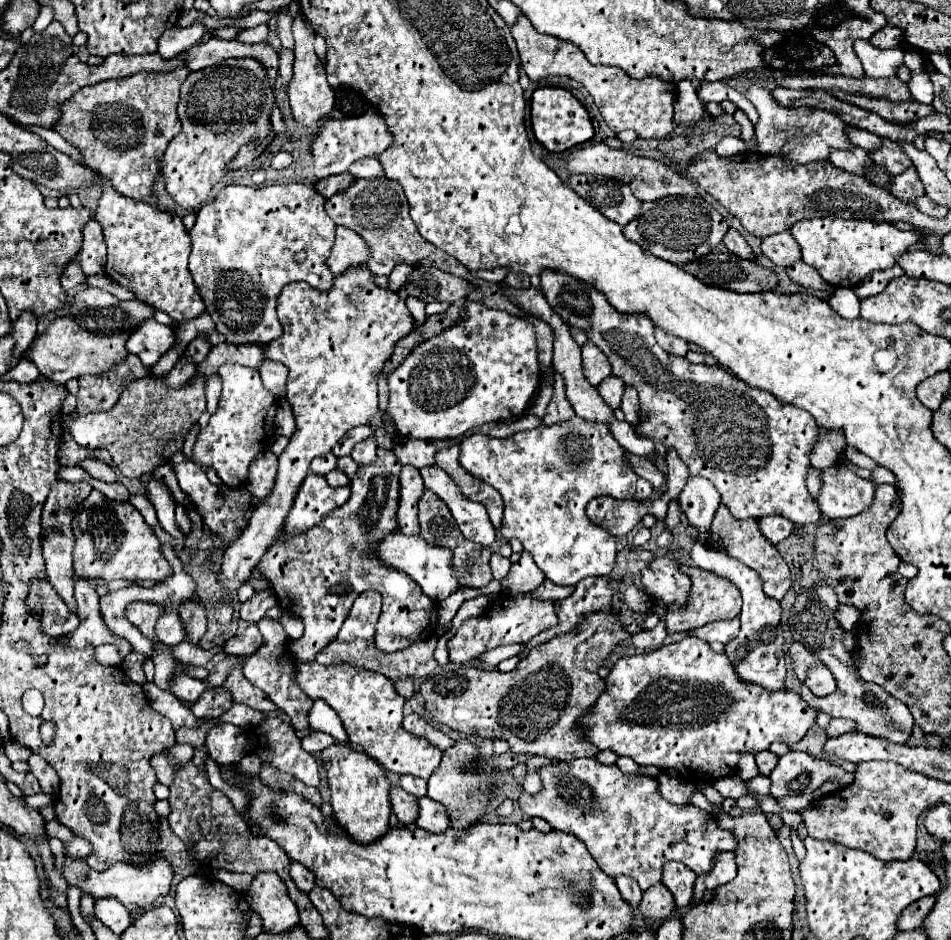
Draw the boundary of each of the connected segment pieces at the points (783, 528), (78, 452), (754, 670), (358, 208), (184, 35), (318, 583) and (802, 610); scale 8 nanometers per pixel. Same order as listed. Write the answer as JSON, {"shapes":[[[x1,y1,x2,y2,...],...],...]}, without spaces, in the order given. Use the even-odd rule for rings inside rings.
{"shapes":[[[762,516,758,520,758,526,760,526,760,532,772,542,772,544,780,544,782,540,786,540,792,530,794,530,794,524,782,516]],[[64,434,62,442,60,442,60,450,58,450,58,462,62,466,76,466,84,458,98,458,98,460,106,462,108,466,112,466,112,458,108,456,106,450,88,450,88,448,82,448,82,446,78,446,72,440,72,436]],[[694,542,690,550,690,558,698,568,724,576,742,592,742,602,744,602,740,612,742,628,740,634,734,638,734,642,726,646,726,654,736,664,736,672,740,674,740,678,746,682,760,684,768,690,782,690,786,678,786,666,784,666,784,652,782,652,784,638,780,630,780,602,764,594,763,582,757,572,752,572,752,568,728,556,726,552,714,552,712,548]],[[360,178,348,190,328,198,326,206,328,206,328,216,334,220,334,224,346,226,364,238,364,242,370,248,368,268,376,276,388,276,396,264,406,262,410,266,434,266,438,270,474,282,474,278,468,274,468,268,464,268,464,264,460,264,444,250,432,246,420,236,416,224,410,218,408,202,400,184,388,178,370,178,370,180]],[[196,22,196,24,188,26,188,28,172,26,160,36,160,40,158,40,158,54,162,58,176,58,186,48,198,44,202,40,204,32,206,32,206,26,202,22]],[[378,448,376,462,368,464,368,466,360,466,358,472,354,474,354,478,350,480,352,496,348,498,348,502,344,506,330,512,320,524,308,528,308,532,302,532,300,536,292,536,292,540,276,538,276,542,260,558,256,568,270,582,280,608,290,614,300,616,304,622,302,638,290,640,290,650,296,654,296,658,300,662,304,662,304,664,312,662,316,658,316,654,338,636,344,620,348,618,348,612,350,612,354,600,366,590,376,590,382,596,382,612,380,612,380,618,376,624,376,648,378,650,382,650,382,652,404,650,410,644,426,640,436,634,436,628,438,628,436,602,430,600,428,596,424,596,424,592,420,592,420,586,410,576,406,576,404,572,398,572,394,568,386,568,374,558,374,548,380,542,380,538,394,532,398,526,396,508,398,508,400,472,402,472,402,464,400,464,400,460,396,460,396,454,388,448]],[[820,586,818,592,800,592,790,612,792,616,788,624,790,624,790,634,794,642,804,644,816,658,820,658,828,666,828,670,834,674,838,684,834,694,826,698,818,698,818,702,810,702,810,704,832,718,856,720,858,730,864,734,888,738,892,742,902,742,902,744,908,742,912,734,912,726,914,726,914,718,908,706,896,700,894,696,890,696,878,684,866,682,860,678,850,652,844,648,844,628,836,622,836,612,838,612,838,600,836,600,836,592,830,586]]]}

